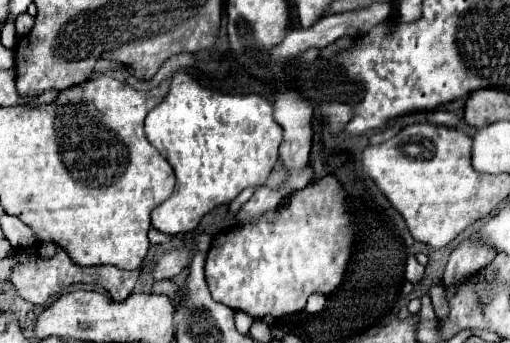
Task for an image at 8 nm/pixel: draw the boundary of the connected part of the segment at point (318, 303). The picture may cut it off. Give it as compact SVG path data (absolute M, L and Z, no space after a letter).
M312 293L308 297L308 305L306 305L306 311L308 313L318 313L324 309L324 303L326 303L326 297L320 295L320 293Z

